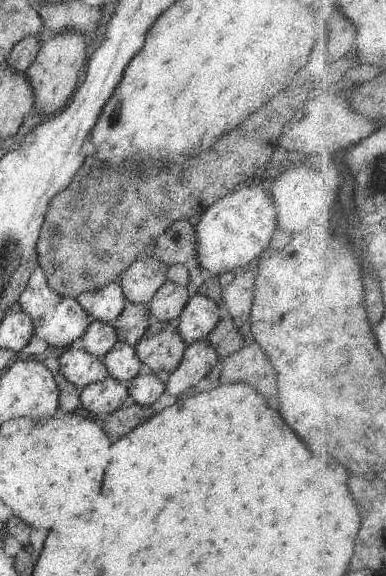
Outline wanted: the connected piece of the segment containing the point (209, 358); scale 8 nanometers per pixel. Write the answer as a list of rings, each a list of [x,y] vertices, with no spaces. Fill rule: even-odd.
[[[205,339],[190,343],[182,353],[179,365],[169,374],[164,383],[165,393],[179,398],[185,389],[193,387],[219,363],[214,347]]]

